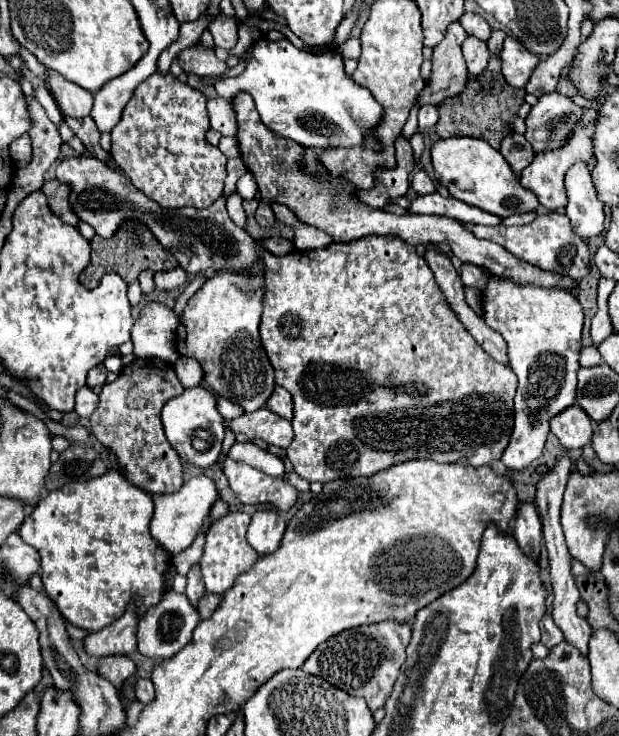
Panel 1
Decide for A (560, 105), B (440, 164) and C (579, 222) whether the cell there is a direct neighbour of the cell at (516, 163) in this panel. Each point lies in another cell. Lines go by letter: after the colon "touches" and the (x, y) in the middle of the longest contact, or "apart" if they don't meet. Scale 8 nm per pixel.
A: touches (530, 145)
B: touches (507, 163)
C: apart

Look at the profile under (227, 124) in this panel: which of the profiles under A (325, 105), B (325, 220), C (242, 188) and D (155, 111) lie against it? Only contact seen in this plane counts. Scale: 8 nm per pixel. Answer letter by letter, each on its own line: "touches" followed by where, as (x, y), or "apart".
A: touches (225, 98)
B: touches (236, 118)
C: apart
D: touches (207, 114)

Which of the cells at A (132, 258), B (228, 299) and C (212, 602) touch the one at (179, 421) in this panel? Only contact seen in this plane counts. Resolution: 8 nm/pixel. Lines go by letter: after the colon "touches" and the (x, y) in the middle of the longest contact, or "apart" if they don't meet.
A: apart
B: touches (210, 390)
C: apart

